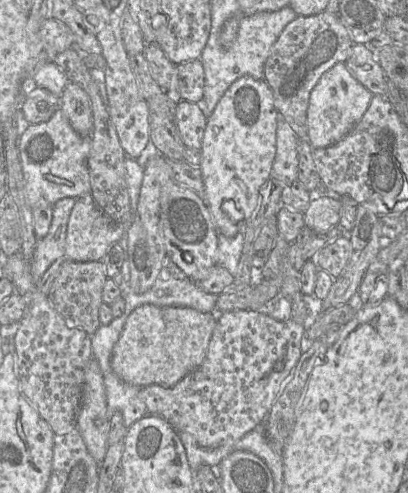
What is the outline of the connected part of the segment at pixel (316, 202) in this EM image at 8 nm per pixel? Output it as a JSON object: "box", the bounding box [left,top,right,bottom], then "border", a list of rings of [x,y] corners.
{"box":[304,195,342,233],"border":[[[328,195],[310,201],[304,212],[307,232],[323,233],[338,225],[341,218],[342,203]]]}

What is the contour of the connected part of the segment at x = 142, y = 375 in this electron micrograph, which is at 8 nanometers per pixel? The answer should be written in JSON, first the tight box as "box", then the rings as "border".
{"box":[110,306,216,386],"border":[[[138,306],[128,316],[113,347],[110,360],[113,372],[123,382],[134,386],[175,386],[205,360],[216,317],[216,312],[204,313],[188,307]]]}

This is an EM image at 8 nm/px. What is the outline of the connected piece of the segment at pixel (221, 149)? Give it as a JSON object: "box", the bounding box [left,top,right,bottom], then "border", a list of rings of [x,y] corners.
{"box":[200,76,277,237],"border":[[[243,76],[230,85],[208,117],[200,149],[200,170],[205,186],[203,199],[219,234],[234,237],[240,231],[246,231],[246,225],[258,205],[260,190],[271,177],[276,155],[277,114],[274,95],[266,81]]]}

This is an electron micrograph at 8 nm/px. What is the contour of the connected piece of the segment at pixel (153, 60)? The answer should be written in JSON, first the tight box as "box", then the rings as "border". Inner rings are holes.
{"box":[143,43,179,100],"border":[[[157,43],[146,44],[143,55],[148,62],[153,79],[167,95],[179,100],[177,65],[169,60]]]}

